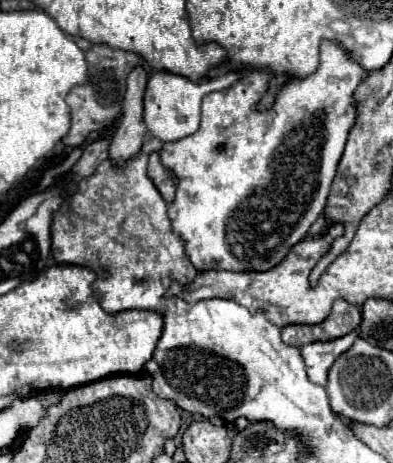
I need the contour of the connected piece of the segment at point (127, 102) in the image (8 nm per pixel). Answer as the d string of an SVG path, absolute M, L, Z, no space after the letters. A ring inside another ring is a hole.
M135 66L127 76L127 92L123 98L123 118L113 134L113 142L109 148L109 156L115 164L123 166L129 158L133 158L143 140L149 136L147 126L143 122L143 94L147 86L147 72L143 66Z

